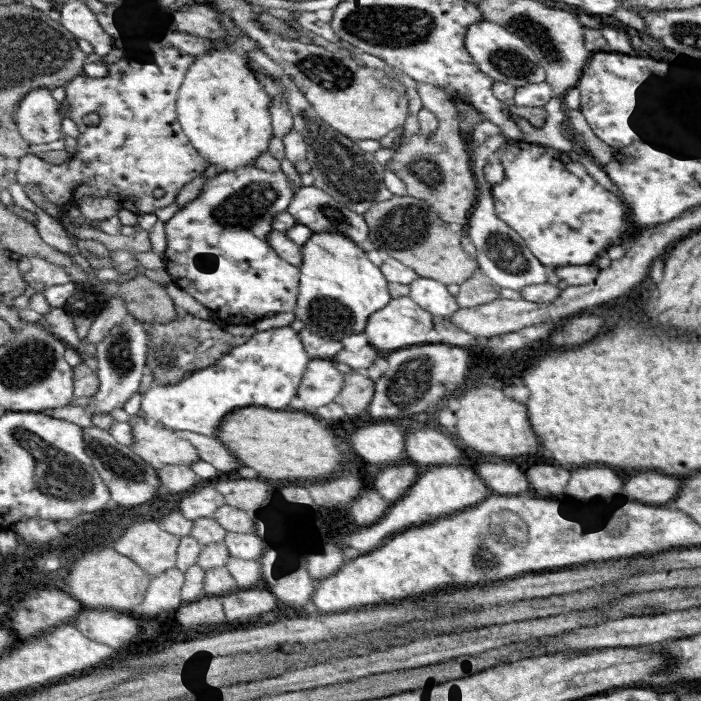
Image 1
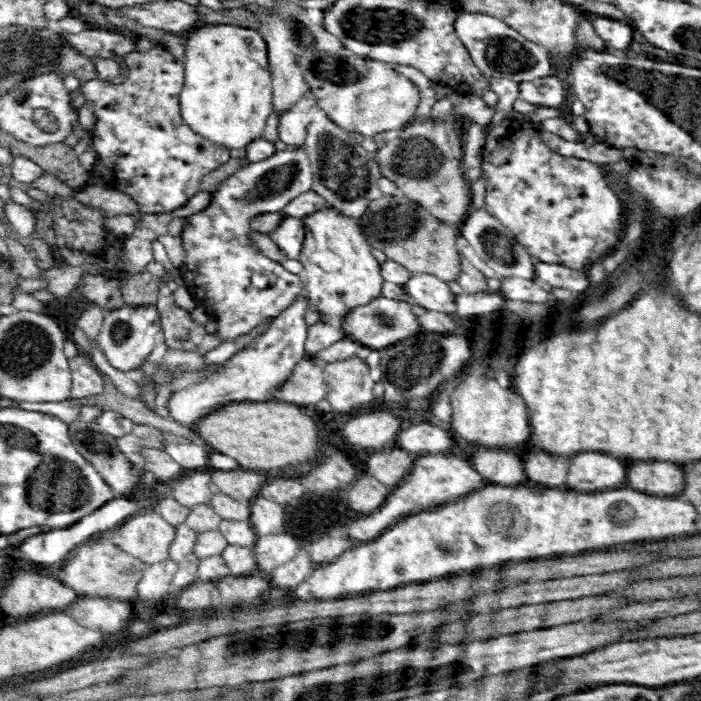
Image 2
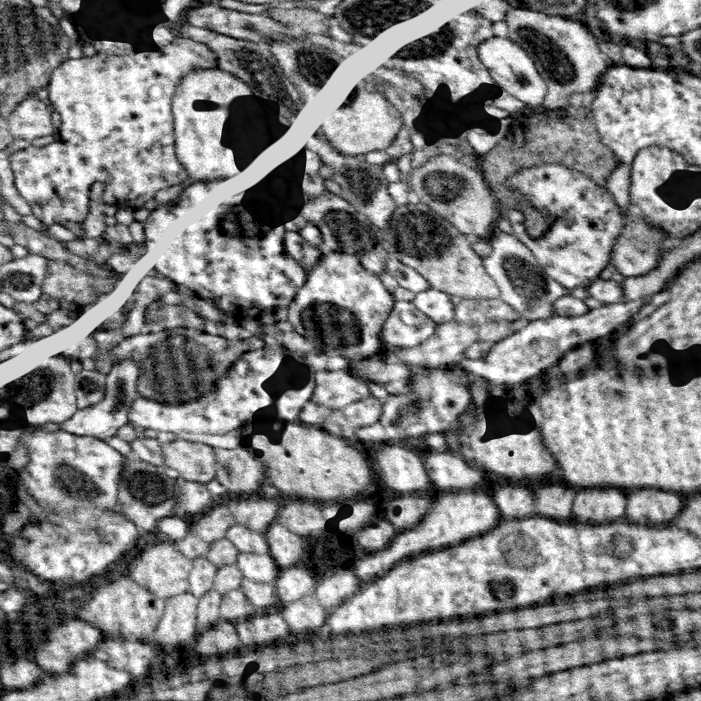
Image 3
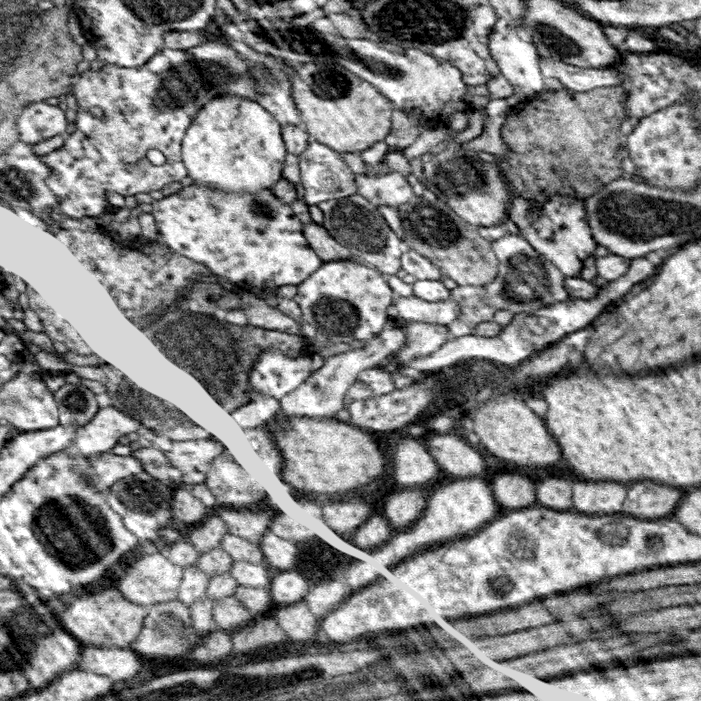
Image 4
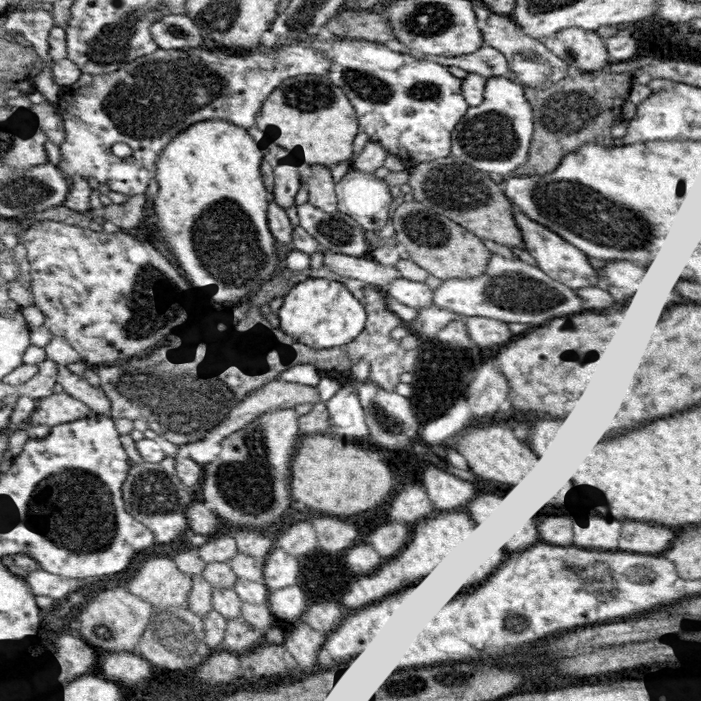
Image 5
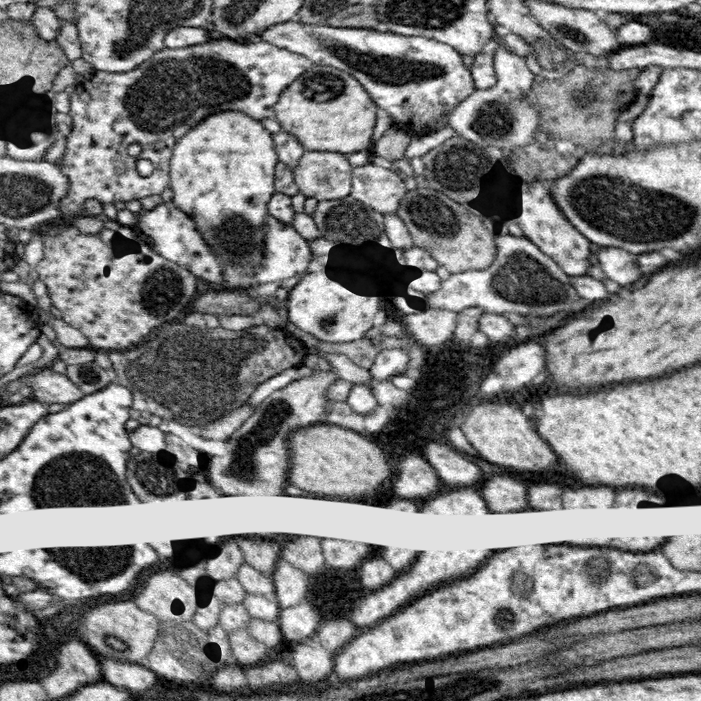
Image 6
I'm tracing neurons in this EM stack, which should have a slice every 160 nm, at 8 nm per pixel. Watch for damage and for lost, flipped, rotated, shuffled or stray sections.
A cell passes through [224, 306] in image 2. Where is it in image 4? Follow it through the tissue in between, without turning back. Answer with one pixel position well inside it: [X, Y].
[249, 240]

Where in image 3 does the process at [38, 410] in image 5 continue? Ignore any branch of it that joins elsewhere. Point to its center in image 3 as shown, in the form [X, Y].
[43, 389]

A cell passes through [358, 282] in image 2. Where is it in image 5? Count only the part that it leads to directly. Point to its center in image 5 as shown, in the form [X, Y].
[321, 313]

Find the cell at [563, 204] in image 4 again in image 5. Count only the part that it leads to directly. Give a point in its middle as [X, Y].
[564, 264]

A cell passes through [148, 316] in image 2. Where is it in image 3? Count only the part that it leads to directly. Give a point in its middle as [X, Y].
[103, 421]

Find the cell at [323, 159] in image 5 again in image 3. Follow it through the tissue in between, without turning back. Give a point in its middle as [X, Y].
[356, 118]

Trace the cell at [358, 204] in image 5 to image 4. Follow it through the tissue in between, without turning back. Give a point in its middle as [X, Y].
[395, 190]

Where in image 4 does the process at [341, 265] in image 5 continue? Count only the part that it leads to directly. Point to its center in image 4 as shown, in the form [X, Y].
[325, 245]

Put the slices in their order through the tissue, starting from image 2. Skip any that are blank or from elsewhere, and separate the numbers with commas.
2, 1, 3, 4, 6, 5

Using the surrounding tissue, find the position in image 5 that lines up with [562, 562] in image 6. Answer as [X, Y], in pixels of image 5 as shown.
[569, 555]

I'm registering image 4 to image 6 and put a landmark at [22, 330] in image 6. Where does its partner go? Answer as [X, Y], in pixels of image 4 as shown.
[9, 358]

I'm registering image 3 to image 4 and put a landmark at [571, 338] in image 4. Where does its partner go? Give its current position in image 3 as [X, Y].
[573, 359]

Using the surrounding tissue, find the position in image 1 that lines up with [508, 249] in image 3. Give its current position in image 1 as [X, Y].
[500, 239]

